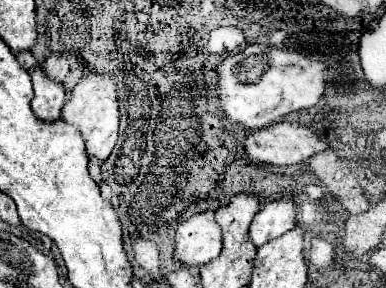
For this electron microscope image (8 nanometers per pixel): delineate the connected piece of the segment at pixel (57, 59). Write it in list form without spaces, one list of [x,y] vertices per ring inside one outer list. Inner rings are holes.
[[[53,53],[43,61],[43,65],[45,65],[45,73],[49,73],[49,77],[53,77],[57,81],[65,81],[65,77],[69,73],[67,57],[63,57],[61,53]]]

